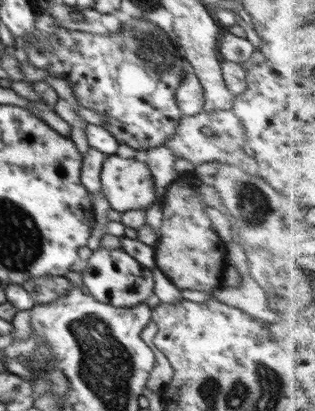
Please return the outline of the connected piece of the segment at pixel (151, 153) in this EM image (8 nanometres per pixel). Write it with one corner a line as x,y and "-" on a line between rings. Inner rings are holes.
168,146
150,147
141,155
143,161
150,168
154,181
156,181
156,202
162,203
168,186
176,179
179,179
181,174
174,170
174,161
179,157
176,152

